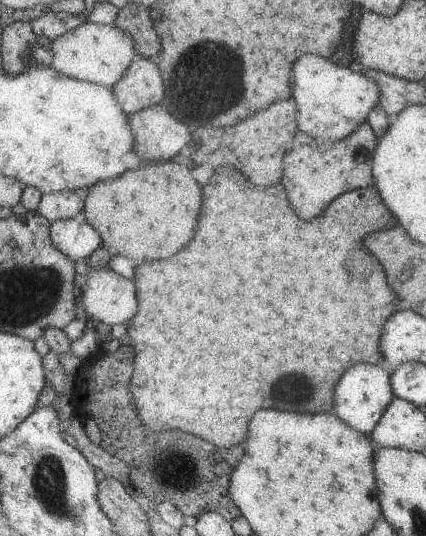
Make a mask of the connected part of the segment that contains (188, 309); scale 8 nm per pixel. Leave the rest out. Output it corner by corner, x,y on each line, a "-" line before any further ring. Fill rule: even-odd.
232,165
218,167
210,184
204,188
204,204
202,204
202,216
198,222
198,232
194,240
186,248
182,248
176,256
170,256
166,260
154,260
154,262
136,263
135,281
137,282
139,309
138,314
127,323
127,334
131,338
131,344
136,348
136,362
132,382
130,382
131,400
137,406
138,420
144,420
154,430
181,430
211,442
222,448
232,448
236,445
244,445
249,437
249,424
254,414
260,408
276,408
295,413
314,414
318,412
330,413
332,408
332,396
334,390
344,376
346,370
360,363
379,364
384,358
382,354
382,330
390,316
398,312
398,296
388,284
384,266
380,264
375,253
366,250
364,238
374,231
390,230
400,224
397,216
390,210
379,189
374,187
359,188
336,198
316,220
304,222
296,216
296,212
290,208
288,192
284,183
278,183
270,188
258,188
242,170
-
302,374
304,390
298,392
298,404
296,406
296,376

